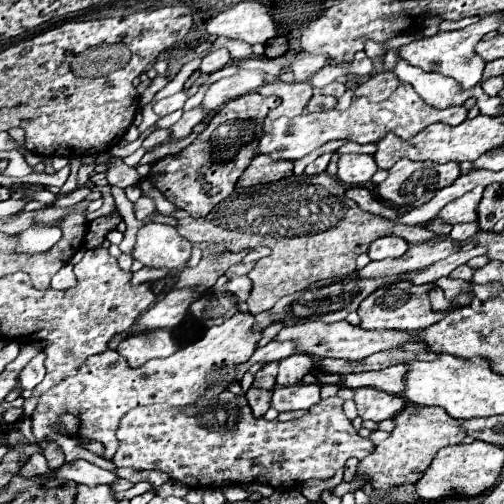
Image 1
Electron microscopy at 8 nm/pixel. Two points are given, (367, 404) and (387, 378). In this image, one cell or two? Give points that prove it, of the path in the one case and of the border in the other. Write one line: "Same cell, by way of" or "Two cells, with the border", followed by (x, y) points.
Two cells, with the border (355, 390), (359, 388), (371, 387), (374, 389), (381, 389), (382, 391), (385, 391), (386, 393), (391, 393), (392, 395), (402, 396)

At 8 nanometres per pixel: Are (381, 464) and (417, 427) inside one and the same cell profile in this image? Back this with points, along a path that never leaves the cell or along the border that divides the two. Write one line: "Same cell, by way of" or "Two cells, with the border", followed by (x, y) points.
Same cell, by way of (393, 447)

